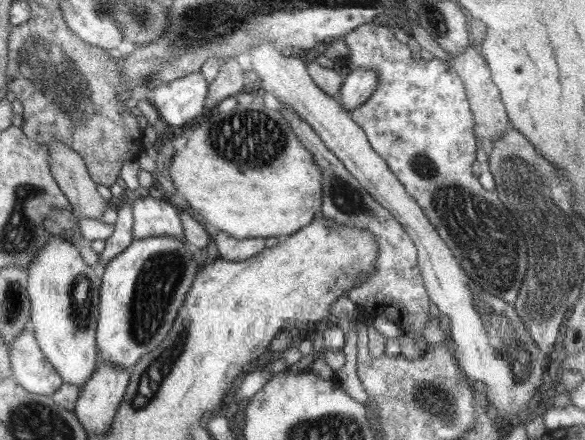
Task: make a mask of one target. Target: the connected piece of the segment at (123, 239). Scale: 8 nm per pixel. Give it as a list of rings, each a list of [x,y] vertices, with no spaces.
[[[123,198],[123,205],[117,210],[118,221],[114,224],[112,235],[105,240],[104,251],[99,255],[95,268],[97,274],[104,272],[106,264],[122,253],[133,241],[132,239],[132,204]]]

